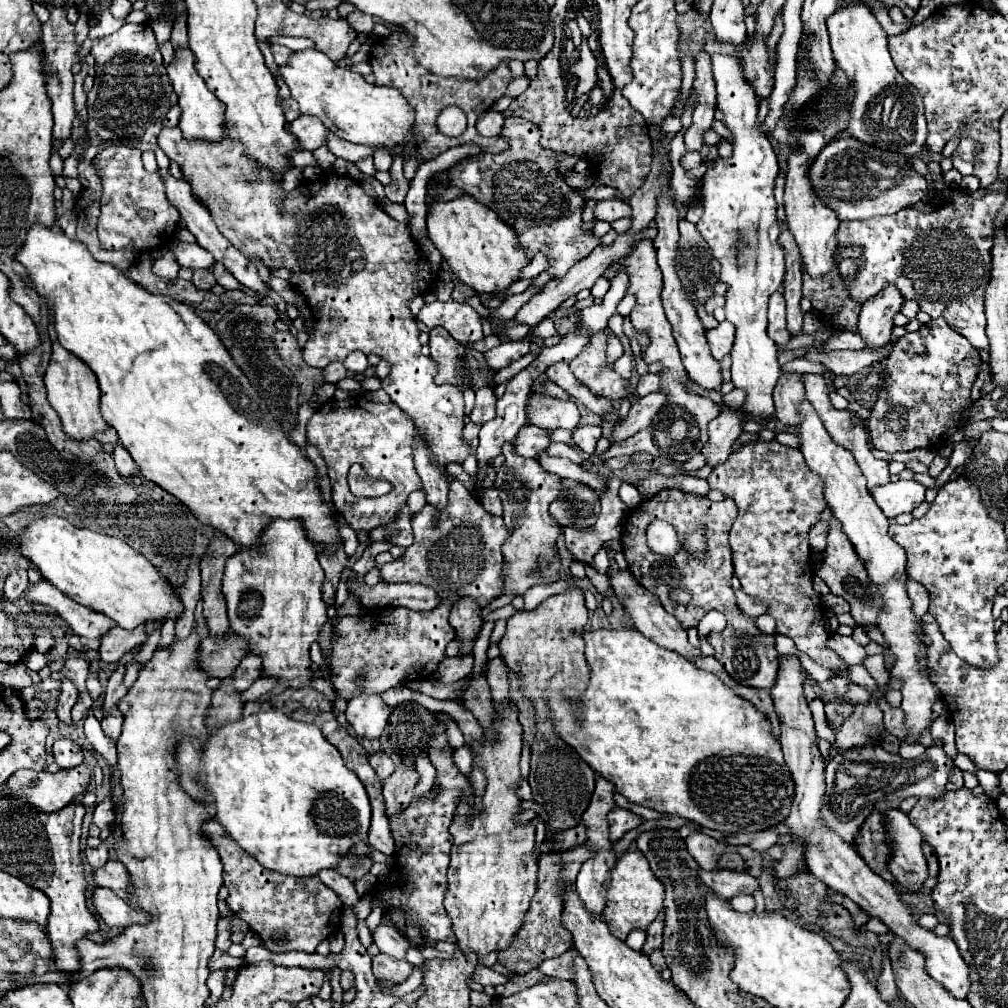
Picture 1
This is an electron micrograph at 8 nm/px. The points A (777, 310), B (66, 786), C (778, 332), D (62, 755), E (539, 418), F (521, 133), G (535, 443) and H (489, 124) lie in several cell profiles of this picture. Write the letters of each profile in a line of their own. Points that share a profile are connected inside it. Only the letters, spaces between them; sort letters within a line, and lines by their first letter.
A C
B
D
E
F
G
H

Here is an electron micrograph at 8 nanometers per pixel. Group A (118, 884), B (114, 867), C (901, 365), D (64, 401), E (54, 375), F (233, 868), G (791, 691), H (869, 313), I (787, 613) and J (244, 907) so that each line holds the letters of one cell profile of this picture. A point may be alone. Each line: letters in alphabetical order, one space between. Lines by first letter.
A B
C
D E
F J
G
H
I

